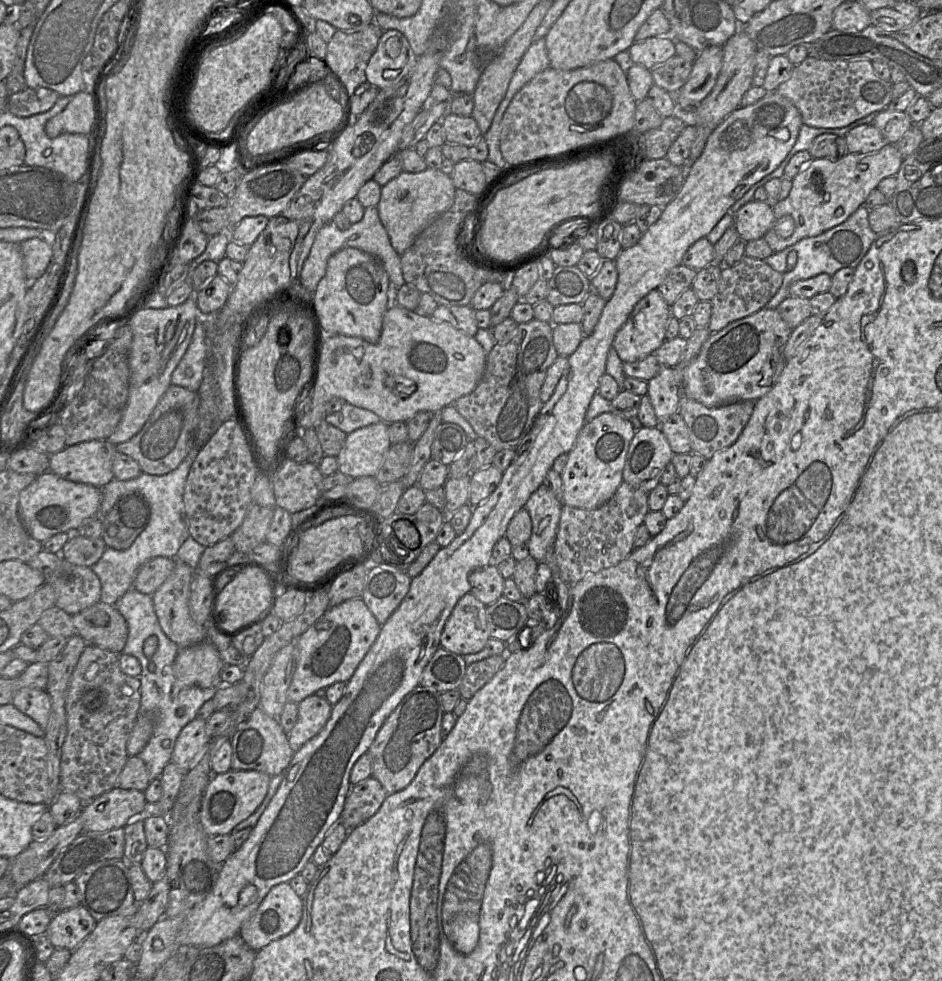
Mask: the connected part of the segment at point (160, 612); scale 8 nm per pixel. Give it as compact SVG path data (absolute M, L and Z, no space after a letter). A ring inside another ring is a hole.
M175 558L172 573L152 595L154 609L162 630L179 648L190 647L206 639L205 627L196 623L190 615L189 590L193 575L192 567Z

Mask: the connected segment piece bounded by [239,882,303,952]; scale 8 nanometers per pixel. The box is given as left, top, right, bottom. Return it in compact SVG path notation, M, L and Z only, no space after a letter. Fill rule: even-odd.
M288 882L274 886L246 921L239 935L255 952L292 932L299 924L303 901Z

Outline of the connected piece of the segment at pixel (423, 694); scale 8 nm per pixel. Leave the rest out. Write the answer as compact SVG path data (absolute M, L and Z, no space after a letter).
M418 685L401 700L377 732L367 753L372 759L372 777L381 783L387 796L407 787L422 764L440 746L445 713L440 694Z

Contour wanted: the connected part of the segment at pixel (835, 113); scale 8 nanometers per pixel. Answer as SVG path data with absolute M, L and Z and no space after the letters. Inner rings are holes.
M808 56L800 64L794 65L790 78L780 84L775 91L781 96L789 99L795 105L795 107L799 110L801 114L802 122L804 125L815 128L842 128L869 114L877 113L881 110L884 110L893 100L892 87L893 83L890 80L885 81L877 76L873 69L872 61L870 60L821 60Z

